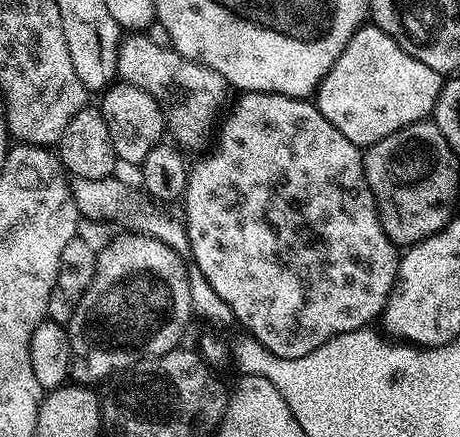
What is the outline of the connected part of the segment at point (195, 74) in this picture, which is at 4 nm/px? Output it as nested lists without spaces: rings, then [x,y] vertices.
[[[144,32],[122,40],[117,52],[117,77],[153,96],[155,103],[161,105],[168,136],[173,136],[172,140],[178,146],[186,145],[189,149],[199,148],[209,131],[212,132],[212,116],[220,109],[227,92],[223,75],[211,71],[211,67],[181,57],[171,47],[158,47]]]

